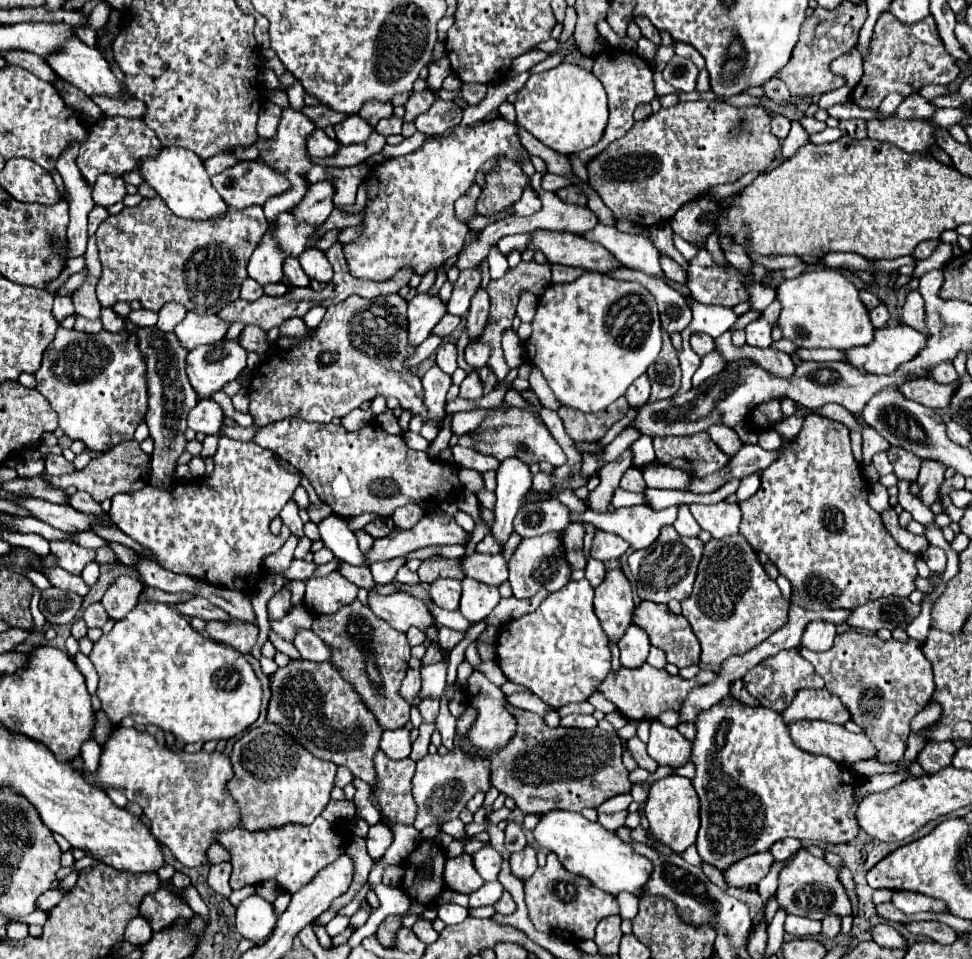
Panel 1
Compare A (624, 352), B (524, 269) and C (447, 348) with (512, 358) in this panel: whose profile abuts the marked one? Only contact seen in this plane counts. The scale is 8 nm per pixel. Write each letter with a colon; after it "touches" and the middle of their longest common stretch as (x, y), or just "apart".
A: touches (524, 352)
B: touches (502, 349)
C: apart

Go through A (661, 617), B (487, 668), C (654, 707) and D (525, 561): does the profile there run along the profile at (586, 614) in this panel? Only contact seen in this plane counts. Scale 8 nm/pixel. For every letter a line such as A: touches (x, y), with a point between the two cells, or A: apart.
A: apart
B: touches (501, 671)
C: touches (603, 681)
D: touches (562, 586)

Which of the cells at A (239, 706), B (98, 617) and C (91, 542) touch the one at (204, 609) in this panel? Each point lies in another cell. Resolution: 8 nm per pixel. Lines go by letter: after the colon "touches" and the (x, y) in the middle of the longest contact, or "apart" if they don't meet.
A: touches (180, 612)
B: apart
C: apart

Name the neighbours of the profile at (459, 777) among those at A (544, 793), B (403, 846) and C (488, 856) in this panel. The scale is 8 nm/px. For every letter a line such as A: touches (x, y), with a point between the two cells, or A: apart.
A: touches (477, 756)
B: touches (415, 829)
C: apart

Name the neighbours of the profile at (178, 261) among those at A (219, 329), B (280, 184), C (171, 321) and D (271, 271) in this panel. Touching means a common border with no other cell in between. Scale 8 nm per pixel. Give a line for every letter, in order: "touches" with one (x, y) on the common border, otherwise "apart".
A: touches (202, 313)
B: touches (245, 208)
C: touches (174, 301)
D: touches (253, 251)

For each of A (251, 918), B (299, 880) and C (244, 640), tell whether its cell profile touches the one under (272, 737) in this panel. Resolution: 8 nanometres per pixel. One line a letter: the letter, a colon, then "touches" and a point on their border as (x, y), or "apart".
A: apart
B: touches (279, 828)
C: apart

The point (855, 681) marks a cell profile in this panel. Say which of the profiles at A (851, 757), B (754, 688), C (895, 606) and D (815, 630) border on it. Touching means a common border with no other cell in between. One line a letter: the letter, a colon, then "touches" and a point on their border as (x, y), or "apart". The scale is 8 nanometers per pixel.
A: touches (872, 743)
B: touches (812, 666)
C: touches (863, 631)
D: touches (819, 651)

